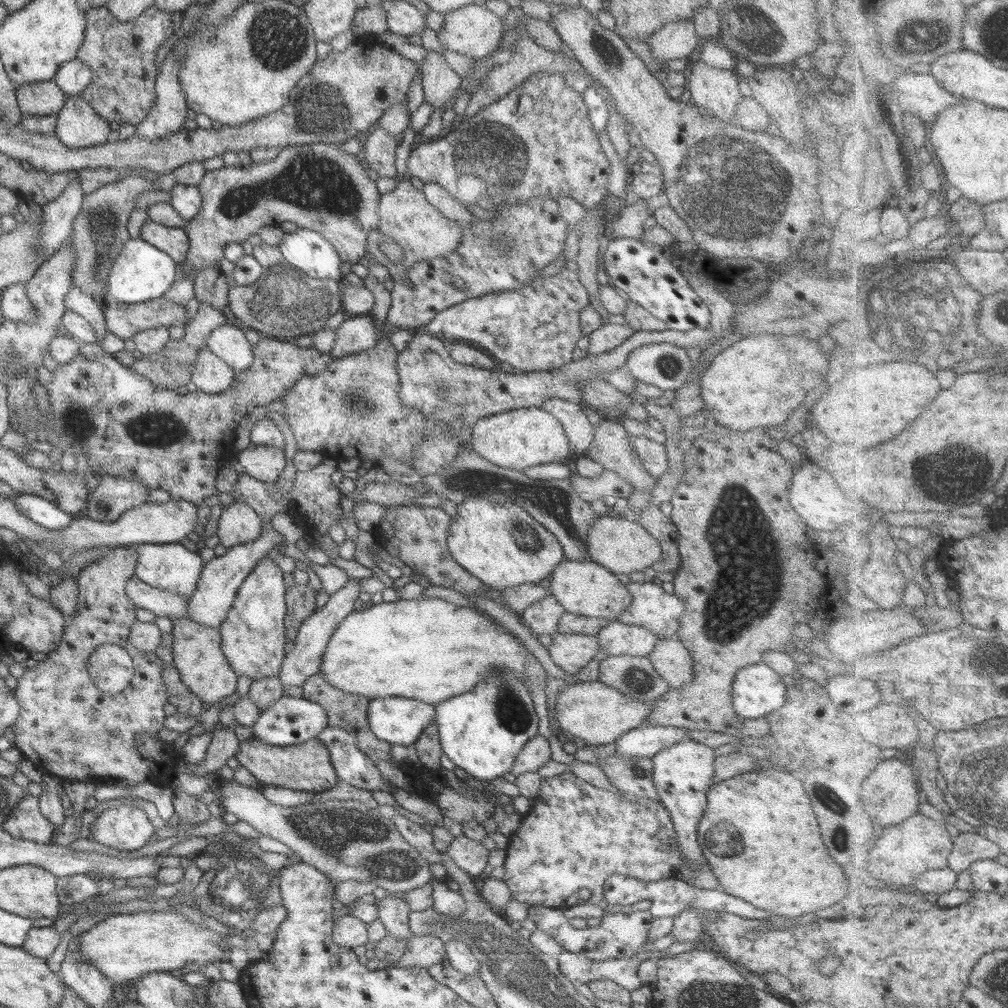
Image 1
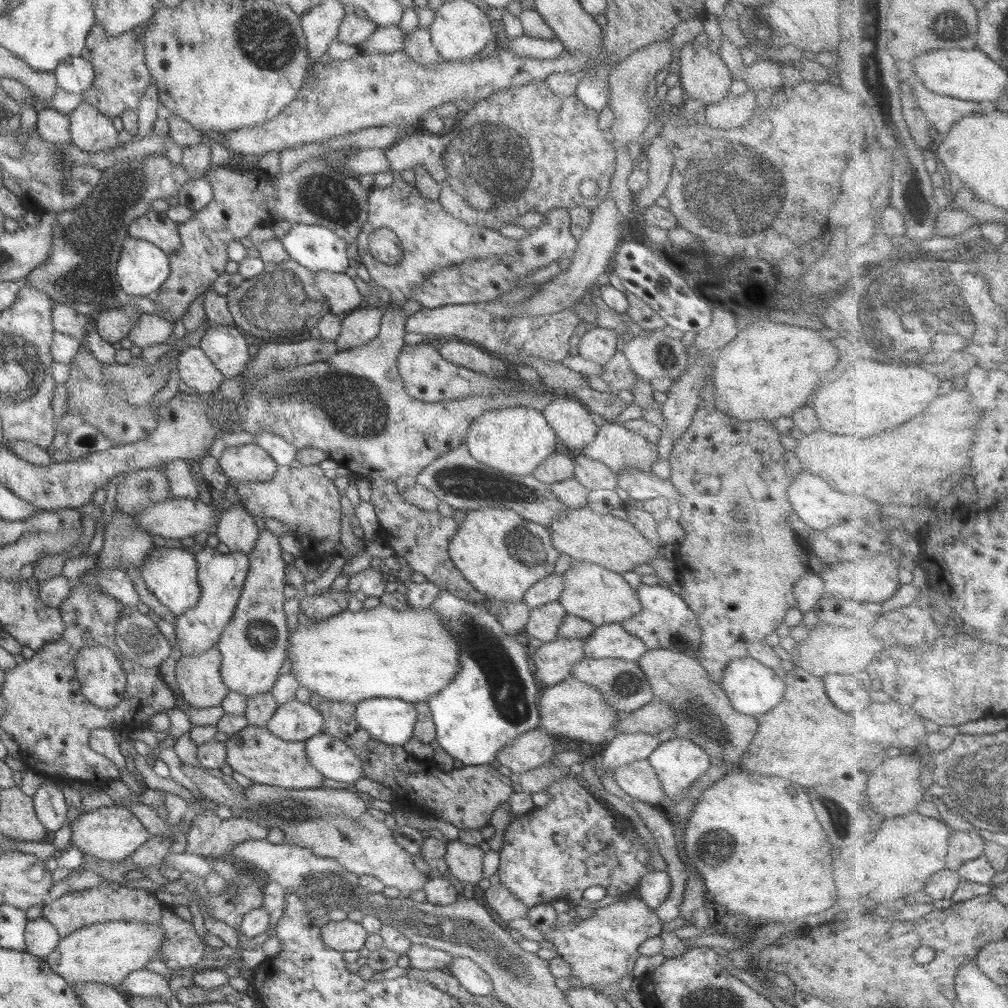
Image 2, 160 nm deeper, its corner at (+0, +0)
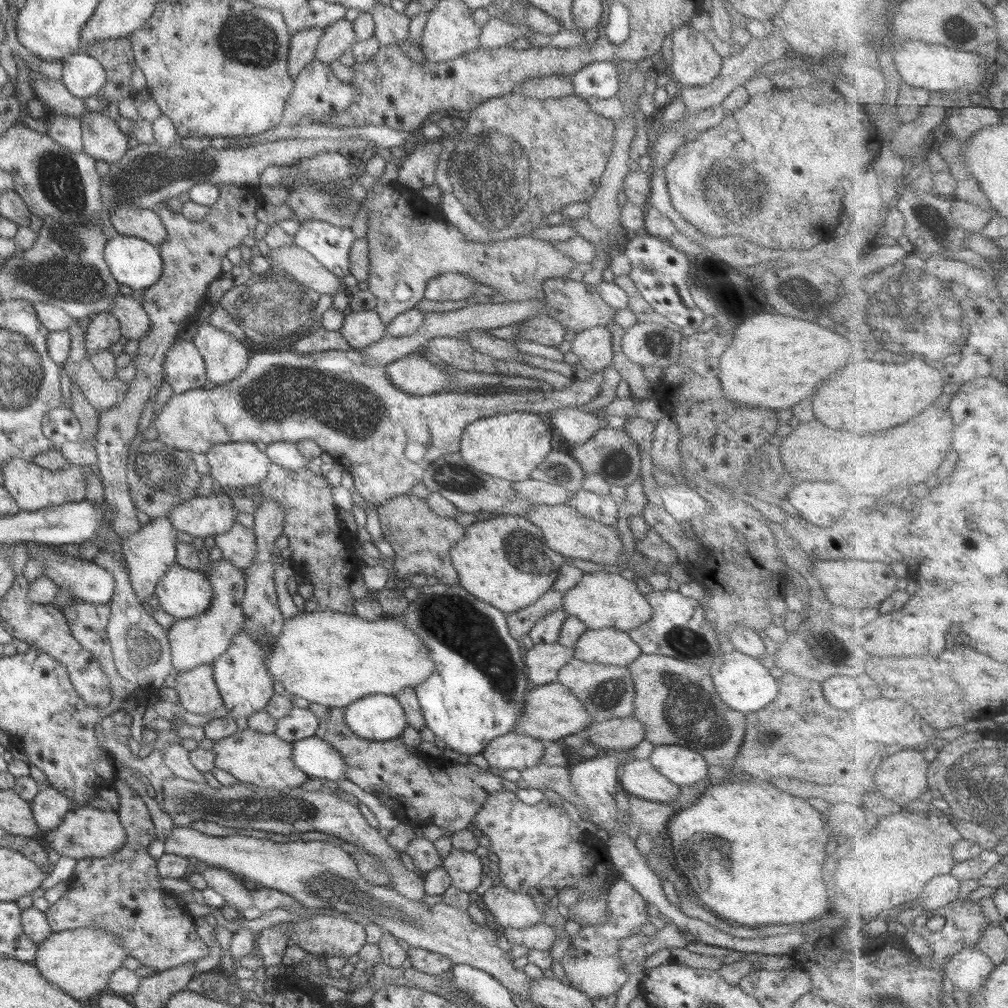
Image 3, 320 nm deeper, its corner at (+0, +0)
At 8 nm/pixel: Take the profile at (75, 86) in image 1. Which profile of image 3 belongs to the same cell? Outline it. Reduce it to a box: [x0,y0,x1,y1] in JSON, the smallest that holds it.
[61,52,107,98]

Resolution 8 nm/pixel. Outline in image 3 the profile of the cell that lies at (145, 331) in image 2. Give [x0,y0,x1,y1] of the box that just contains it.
[109,293,151,340]

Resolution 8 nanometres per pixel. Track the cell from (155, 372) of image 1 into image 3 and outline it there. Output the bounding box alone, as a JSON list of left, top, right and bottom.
[62,358,129,413]

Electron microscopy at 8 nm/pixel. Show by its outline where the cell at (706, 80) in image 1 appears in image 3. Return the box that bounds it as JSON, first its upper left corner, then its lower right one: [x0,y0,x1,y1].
[667,24,723,87]

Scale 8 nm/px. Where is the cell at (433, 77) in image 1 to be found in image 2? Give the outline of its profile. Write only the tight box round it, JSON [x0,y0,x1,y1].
[403,28,444,67]

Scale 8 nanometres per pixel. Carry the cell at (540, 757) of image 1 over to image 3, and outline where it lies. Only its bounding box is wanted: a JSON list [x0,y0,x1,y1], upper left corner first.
[481,732,543,771]

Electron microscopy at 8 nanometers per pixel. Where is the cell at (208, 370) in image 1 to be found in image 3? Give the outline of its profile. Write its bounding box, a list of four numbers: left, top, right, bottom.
[163,340,207,394]

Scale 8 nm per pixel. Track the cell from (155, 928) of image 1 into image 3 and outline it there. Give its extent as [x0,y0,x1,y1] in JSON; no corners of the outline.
[32,929,130,1003]

